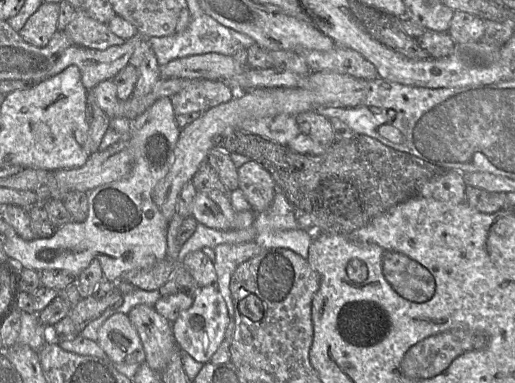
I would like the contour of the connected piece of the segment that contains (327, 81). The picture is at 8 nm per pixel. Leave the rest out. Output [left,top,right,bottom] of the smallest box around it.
[153,71,367,222]

